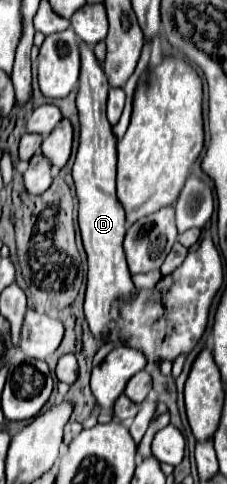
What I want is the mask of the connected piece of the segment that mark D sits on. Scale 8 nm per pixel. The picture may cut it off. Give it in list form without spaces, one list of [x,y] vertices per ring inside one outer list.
[[[80,42],[80,84],[76,92],[76,108],[80,120],[80,140],[78,152],[72,166],[72,178],[78,198],[78,228],[82,244],[88,256],[88,276],[86,276],[86,302],[84,314],[90,324],[90,330],[98,342],[108,336],[108,318],[112,302],[116,298],[132,298],[136,286],[132,284],[122,240],[126,234],[124,226],[124,208],[116,198],[116,136],[110,122],[106,120],[106,98],[108,98],[108,80],[94,56],[94,50],[88,44]]]

